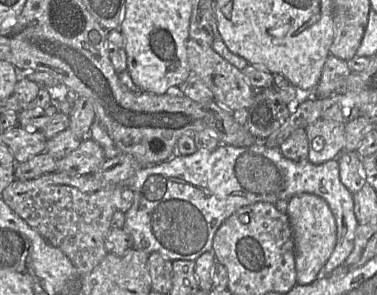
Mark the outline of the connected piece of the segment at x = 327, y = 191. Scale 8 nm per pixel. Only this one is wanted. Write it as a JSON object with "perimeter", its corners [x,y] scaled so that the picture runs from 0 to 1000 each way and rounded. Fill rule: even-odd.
{"perimeter":[[[698,478],[660,498],[584,488],[570,508],[528,505],[496,529],[464,522],[440,549],[377,566],[342,607],[340,637],[350,644],[355,678],[350,702],[332,725],[324,776],[353,807],[353,844],[379,851],[390,864],[419,854],[454,885],[517,885],[538,858],[562,851],[565,807],[576,780],[631,708],[684,685],[727,695],[740,678],[769,678],[793,658],[830,658],[862,678],[891,749],[891,831],[857,902],[854,929],[873,932],[910,898],[939,844],[950,749],[939,722],[936,658],[902,610],[891,539],[836,559],[817,539],[801,549],[761,539],[737,502],[714,502]]]}

